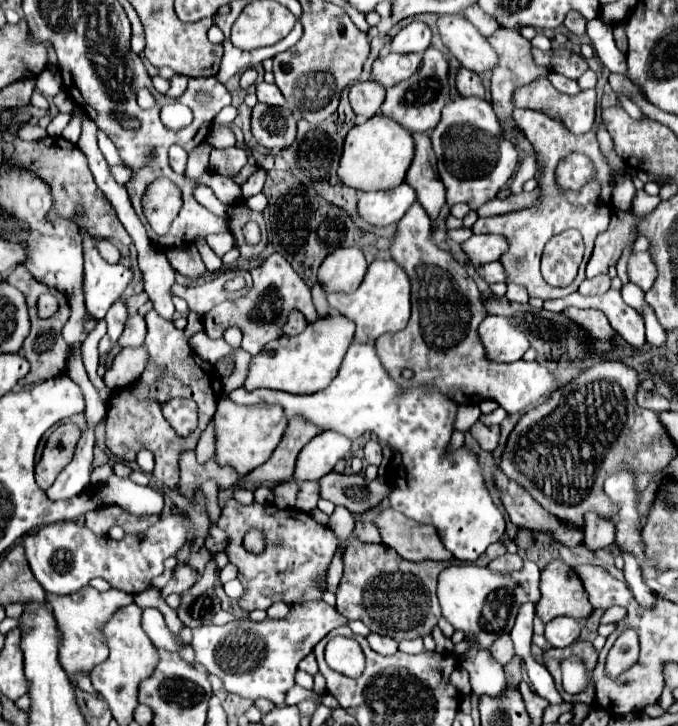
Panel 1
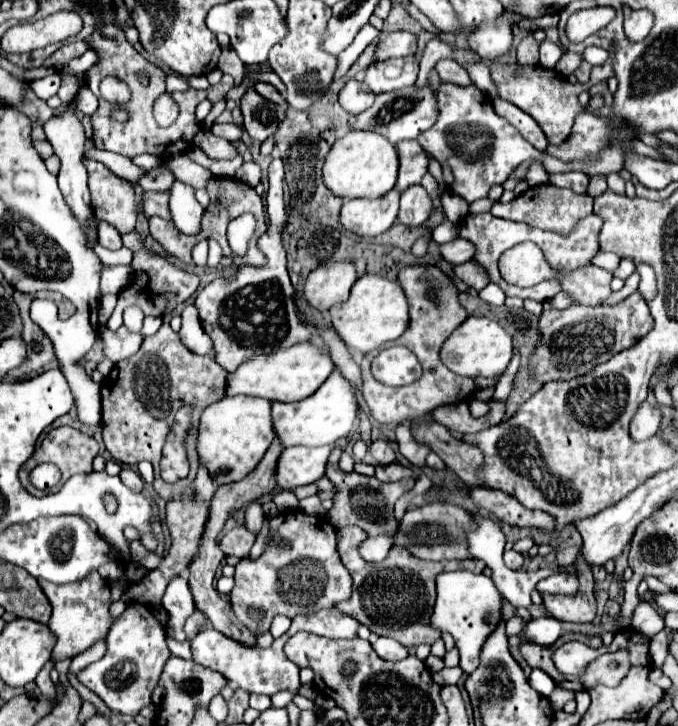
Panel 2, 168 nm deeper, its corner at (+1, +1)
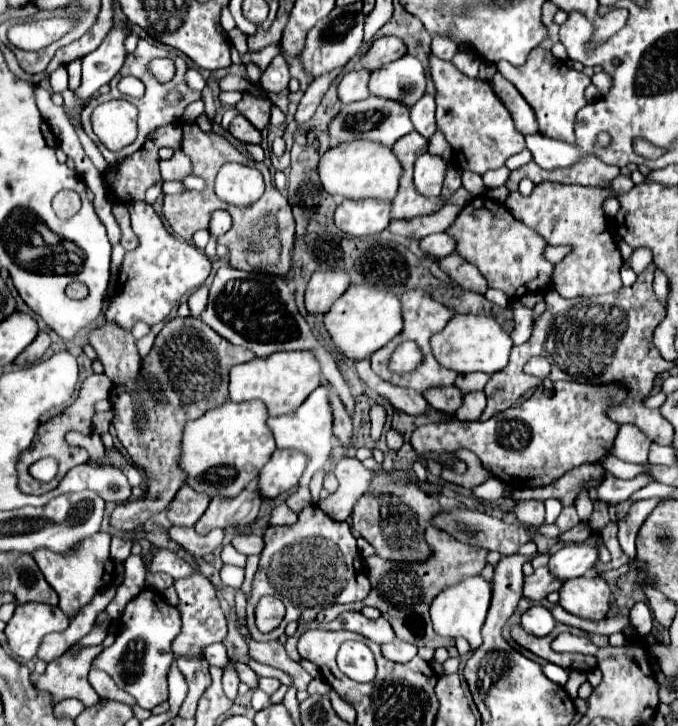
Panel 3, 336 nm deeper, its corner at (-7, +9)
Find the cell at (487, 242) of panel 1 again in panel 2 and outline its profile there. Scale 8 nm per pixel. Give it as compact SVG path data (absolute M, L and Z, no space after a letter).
M458 237L458 239L450 241L450 243L440 245L440 255L442 255L442 259L446 259L452 265L466 263L474 255L474 245L470 241L466 241L466 239L460 239Z

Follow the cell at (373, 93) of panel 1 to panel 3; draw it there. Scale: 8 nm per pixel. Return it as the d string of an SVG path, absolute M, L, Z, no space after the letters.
M356 69L356 71L346 73L338 85L338 97L342 99L342 103L354 103L354 101L368 99L370 97L368 81L370 81L370 71L366 69Z

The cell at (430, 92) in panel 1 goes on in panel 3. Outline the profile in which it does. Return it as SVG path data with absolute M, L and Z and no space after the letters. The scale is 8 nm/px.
M368 97L364 101L344 105L328 129L330 129L332 145L352 141L352 139L370 139L370 141L380 141L382 145L392 147L400 137L412 133L414 125L410 121L410 107L408 105L404 105L400 101L384 99L384 97Z

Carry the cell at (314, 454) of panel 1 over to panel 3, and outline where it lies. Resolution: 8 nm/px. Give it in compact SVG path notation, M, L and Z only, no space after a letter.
M276 449L272 459L262 467L258 475L258 491L266 499L274 499L294 485L298 485L300 475L308 465L308 457L296 449Z

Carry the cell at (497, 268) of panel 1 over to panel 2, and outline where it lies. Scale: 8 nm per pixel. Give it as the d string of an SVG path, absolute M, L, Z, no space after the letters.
M466 261L464 265L456 265L454 275L458 279L462 279L468 287L476 289L476 291L480 291L480 289L484 289L488 285L488 275L476 261Z

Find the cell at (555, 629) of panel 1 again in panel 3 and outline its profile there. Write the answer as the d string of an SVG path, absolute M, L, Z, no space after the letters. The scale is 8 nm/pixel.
M536 605L522 615L522 627L532 635L550 635L556 627L556 621L546 607Z

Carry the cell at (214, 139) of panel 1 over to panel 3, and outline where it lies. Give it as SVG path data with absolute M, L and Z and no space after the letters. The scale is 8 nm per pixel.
M244 115L232 119L228 131L232 133L232 137L236 137L242 143L262 143L262 133Z

